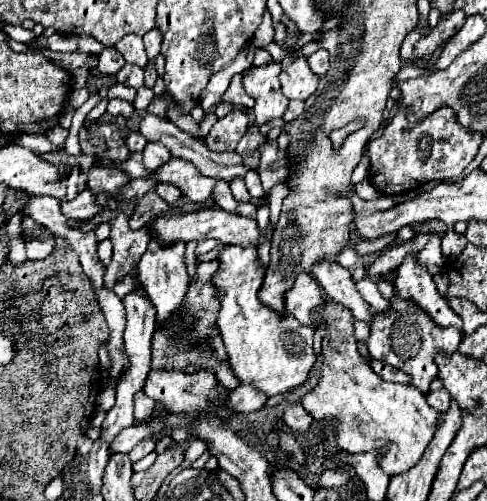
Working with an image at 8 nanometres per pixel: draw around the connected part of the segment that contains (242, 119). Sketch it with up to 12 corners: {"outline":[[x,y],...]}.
{"outline":[[232,110],[220,118],[206,146],[234,152],[248,128],[248,116]]}

